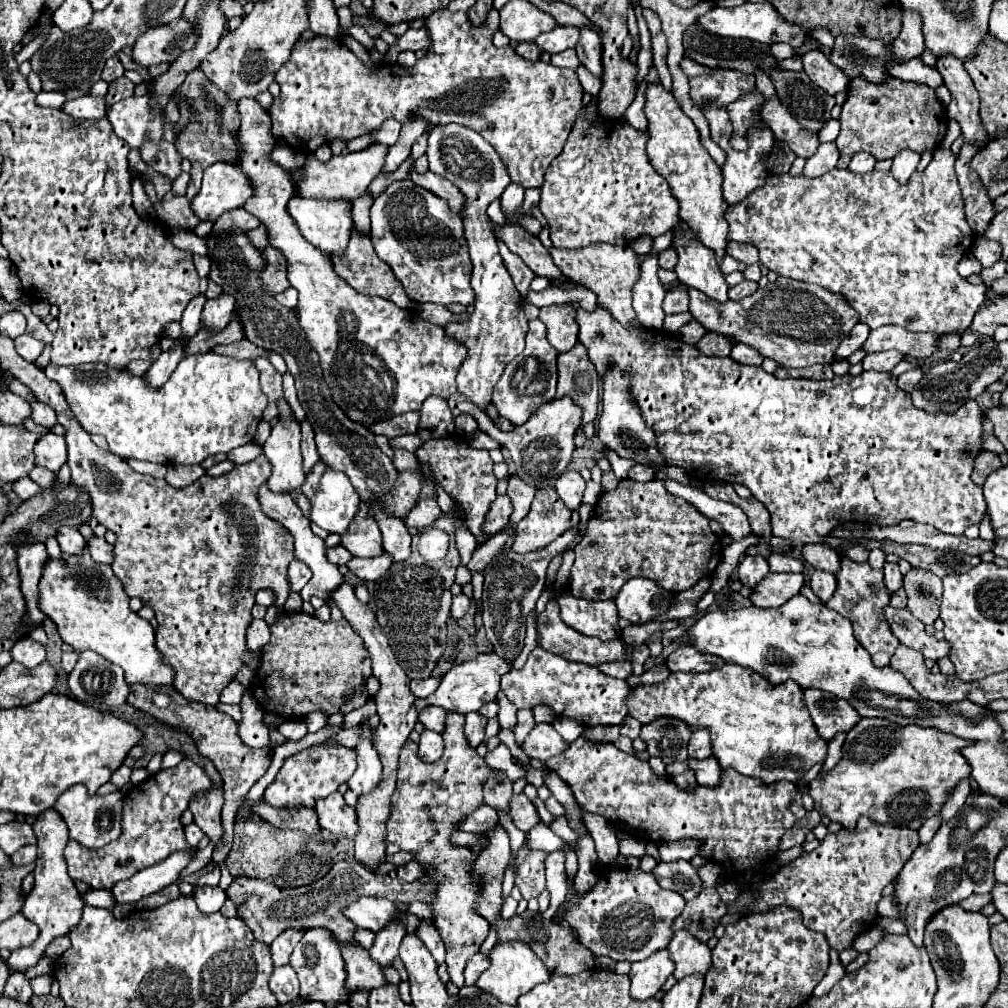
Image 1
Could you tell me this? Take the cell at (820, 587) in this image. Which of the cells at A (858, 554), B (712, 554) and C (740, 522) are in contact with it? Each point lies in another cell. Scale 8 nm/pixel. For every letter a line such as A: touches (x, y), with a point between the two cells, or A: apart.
A: apart
B: apart
C: apart

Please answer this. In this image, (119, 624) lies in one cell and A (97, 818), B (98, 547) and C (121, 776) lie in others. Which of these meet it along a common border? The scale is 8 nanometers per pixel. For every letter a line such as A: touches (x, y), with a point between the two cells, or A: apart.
A: apart
B: touches (94, 559)
C: apart

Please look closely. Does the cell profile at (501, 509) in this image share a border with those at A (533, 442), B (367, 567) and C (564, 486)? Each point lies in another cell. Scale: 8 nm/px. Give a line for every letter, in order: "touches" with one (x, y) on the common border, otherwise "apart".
A: apart
B: apart
C: apart

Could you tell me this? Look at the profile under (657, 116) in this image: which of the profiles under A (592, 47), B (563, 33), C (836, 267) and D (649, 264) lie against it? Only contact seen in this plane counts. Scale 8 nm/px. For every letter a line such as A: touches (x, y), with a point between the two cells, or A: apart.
A: apart
B: apart
C: touches (727, 224)
D: apart

